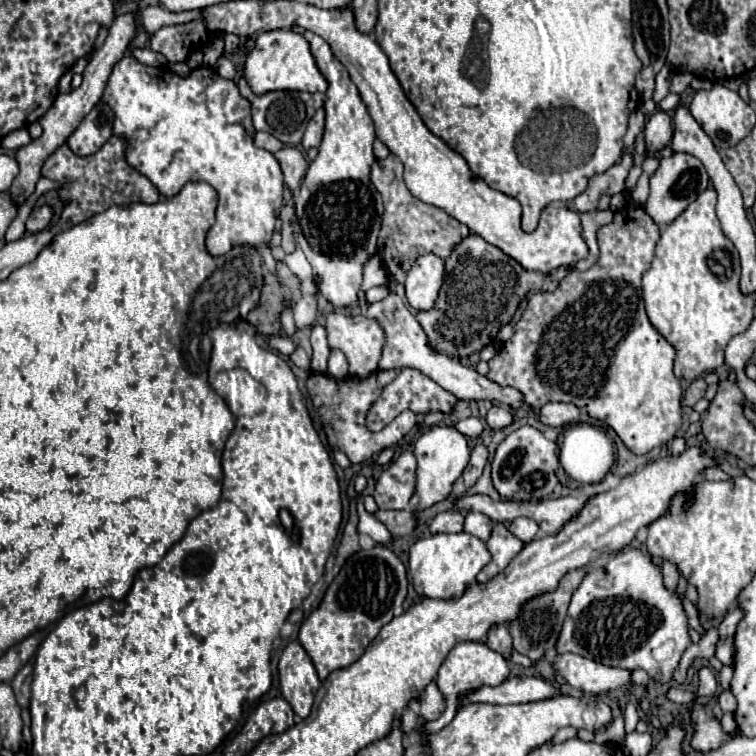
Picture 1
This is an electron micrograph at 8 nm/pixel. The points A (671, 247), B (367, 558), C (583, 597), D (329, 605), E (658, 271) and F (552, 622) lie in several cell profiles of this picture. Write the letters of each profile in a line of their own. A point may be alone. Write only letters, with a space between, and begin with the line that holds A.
A E
B D
C
F

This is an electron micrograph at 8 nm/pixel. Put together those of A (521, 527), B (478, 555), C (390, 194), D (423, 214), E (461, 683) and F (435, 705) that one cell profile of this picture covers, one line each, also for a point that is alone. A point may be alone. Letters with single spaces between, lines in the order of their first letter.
A
B
C D
E
F

